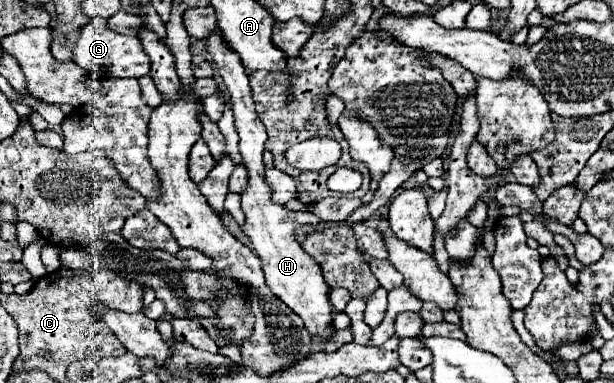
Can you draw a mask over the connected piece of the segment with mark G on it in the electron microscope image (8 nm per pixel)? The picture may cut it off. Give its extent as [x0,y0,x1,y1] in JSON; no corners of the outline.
[74,19,150,77]

